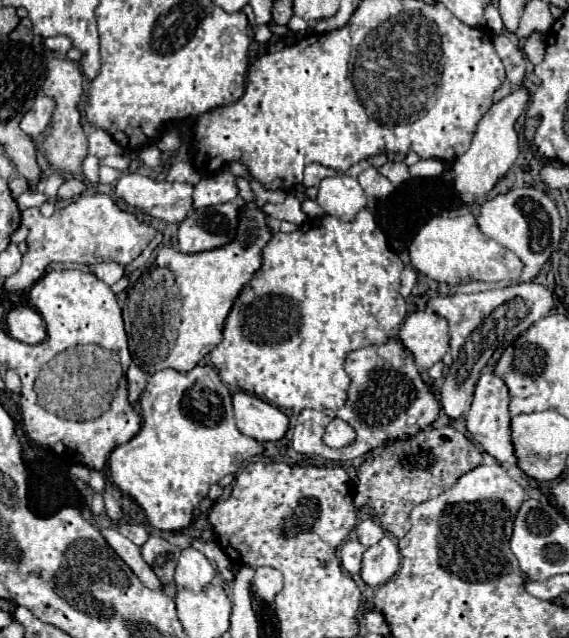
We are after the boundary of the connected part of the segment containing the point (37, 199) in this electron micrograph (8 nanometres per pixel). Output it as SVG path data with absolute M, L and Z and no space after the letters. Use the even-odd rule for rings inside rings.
M30 191L22 193L22 195L16 199L16 203L18 203L18 207L20 207L22 211L24 211L24 209L28 209L28 207L40 207L42 203L46 202L55 205L58 200L56 198L46 196L44 193L30 193Z

